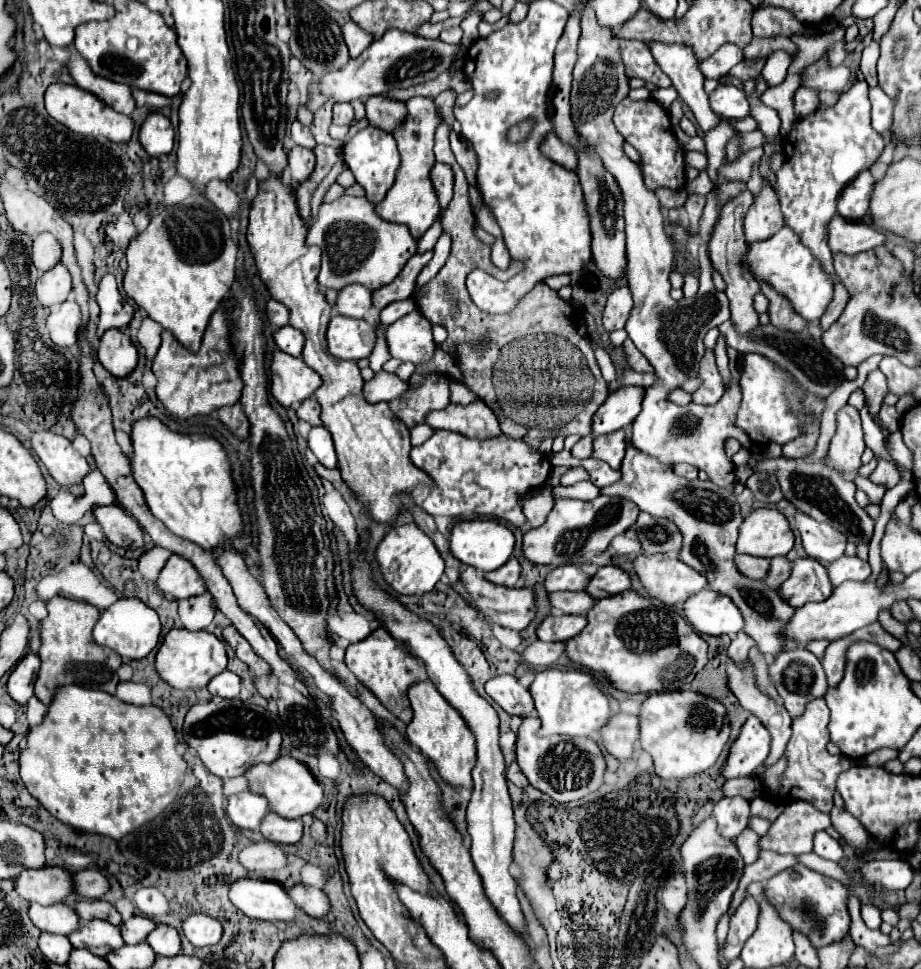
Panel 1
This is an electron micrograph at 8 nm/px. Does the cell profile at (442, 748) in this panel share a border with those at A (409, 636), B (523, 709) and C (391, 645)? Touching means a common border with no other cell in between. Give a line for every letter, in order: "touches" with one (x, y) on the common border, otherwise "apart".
A: touches (465, 721)
B: apart
C: touches (409, 700)

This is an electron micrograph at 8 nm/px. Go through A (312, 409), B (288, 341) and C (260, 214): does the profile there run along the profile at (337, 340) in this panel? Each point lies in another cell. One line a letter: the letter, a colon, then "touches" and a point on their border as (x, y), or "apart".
A: apart
B: apart
C: touches (327, 345)

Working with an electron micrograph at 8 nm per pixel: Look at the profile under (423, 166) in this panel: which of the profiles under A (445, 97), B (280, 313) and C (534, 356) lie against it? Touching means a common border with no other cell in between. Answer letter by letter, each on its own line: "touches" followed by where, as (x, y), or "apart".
A: touches (437, 110)
B: apart
C: touches (433, 141)

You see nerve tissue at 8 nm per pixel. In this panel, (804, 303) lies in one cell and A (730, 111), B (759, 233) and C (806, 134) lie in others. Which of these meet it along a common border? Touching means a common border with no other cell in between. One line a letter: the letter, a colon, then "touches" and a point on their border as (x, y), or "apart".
A: apart
B: touches (768, 237)
C: touches (811, 251)

